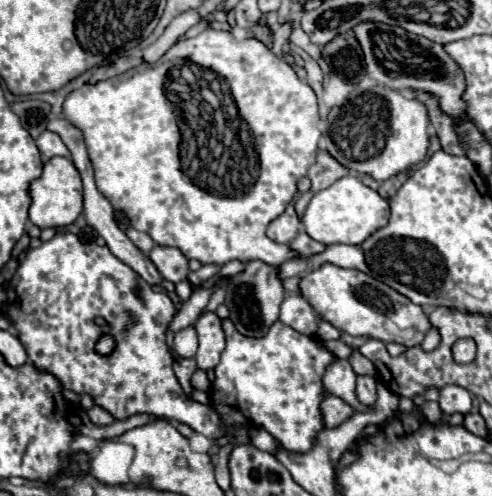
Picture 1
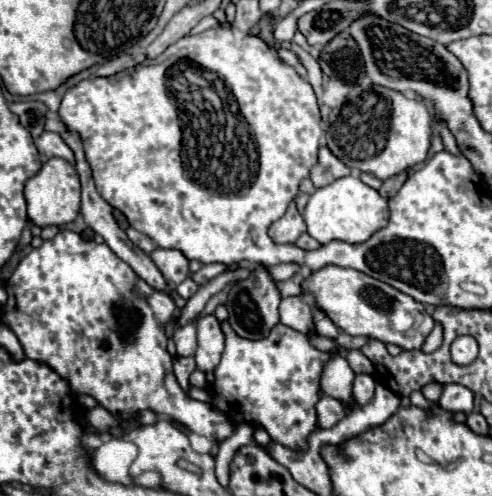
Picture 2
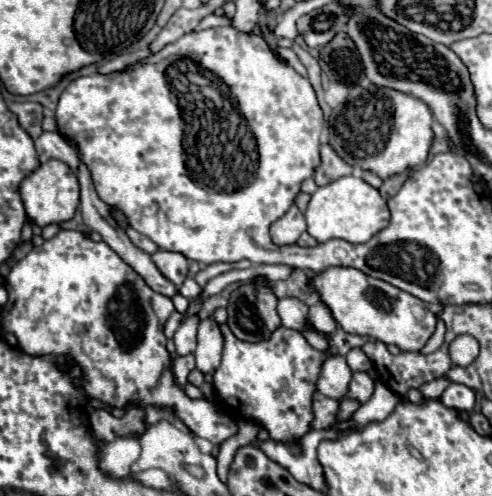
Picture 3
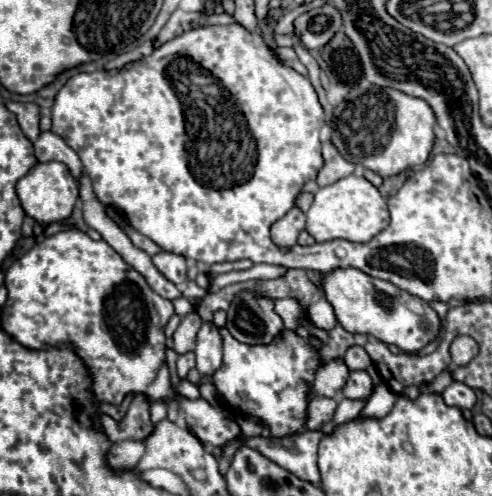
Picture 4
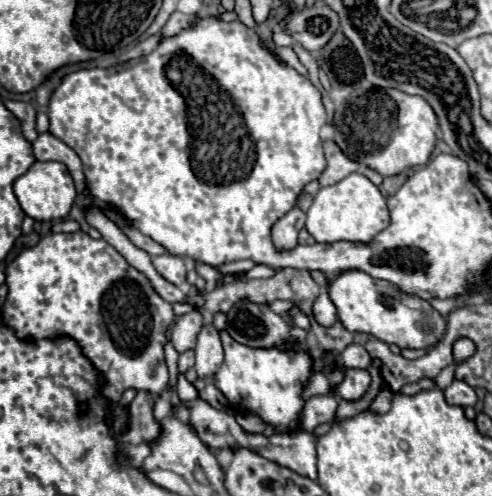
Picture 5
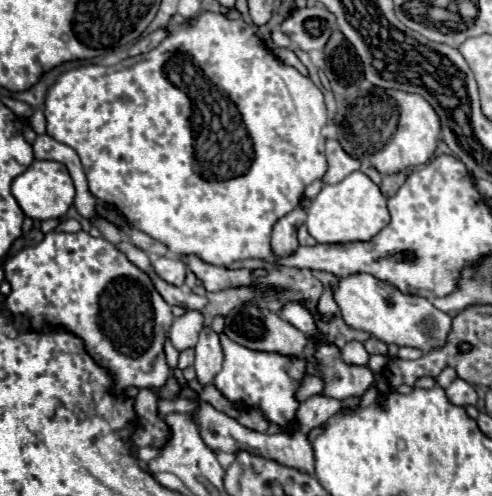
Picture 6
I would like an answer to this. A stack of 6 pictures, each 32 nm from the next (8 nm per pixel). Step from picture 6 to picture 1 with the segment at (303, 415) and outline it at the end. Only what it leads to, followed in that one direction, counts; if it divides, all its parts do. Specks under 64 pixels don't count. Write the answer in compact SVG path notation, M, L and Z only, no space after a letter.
M326 396L320 404L320 412L322 412L324 428L334 428L334 426L342 424L346 418L350 418L354 408L336 396Z

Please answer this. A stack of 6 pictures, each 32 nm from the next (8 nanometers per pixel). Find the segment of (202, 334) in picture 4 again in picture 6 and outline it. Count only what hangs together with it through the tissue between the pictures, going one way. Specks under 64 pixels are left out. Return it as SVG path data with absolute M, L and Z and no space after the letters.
M204 328L196 344L196 362L194 362L196 378L202 386L212 384L216 372L222 368L222 358L224 354L218 334L212 328Z

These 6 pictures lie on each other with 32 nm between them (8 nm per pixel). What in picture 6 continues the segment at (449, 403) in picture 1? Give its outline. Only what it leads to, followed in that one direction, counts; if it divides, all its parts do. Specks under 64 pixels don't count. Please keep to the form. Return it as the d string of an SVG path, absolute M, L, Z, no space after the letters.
M456 378L448 388L446 388L446 396L452 404L456 406L470 406L470 404L476 404L476 390L472 384L468 384L466 380L460 380Z

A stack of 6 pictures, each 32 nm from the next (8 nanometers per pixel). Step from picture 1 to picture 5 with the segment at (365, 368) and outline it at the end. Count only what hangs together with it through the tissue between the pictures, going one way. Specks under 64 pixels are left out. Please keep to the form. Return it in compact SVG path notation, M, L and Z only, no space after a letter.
M348 344L344 352L340 354L340 360L350 368L368 368L370 366L370 354L360 344Z

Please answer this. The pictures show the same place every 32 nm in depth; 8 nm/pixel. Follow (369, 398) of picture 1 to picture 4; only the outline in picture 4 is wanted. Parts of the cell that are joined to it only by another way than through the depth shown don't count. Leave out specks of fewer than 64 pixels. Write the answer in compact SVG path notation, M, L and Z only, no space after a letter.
M350 370L346 384L342 386L342 396L350 400L364 400L372 394L372 380L366 370Z

